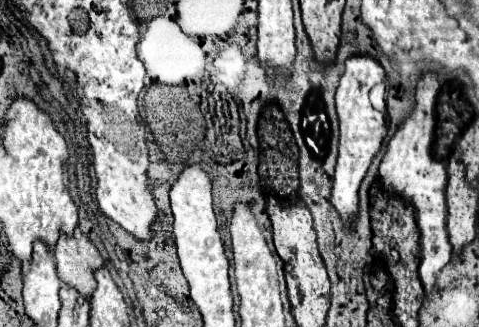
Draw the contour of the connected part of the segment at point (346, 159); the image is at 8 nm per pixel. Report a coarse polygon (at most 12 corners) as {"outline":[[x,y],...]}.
{"outline":[[374,57],[344,61],[336,91],[340,155],[332,205],[346,227],[386,135],[368,97],[386,83]]}

